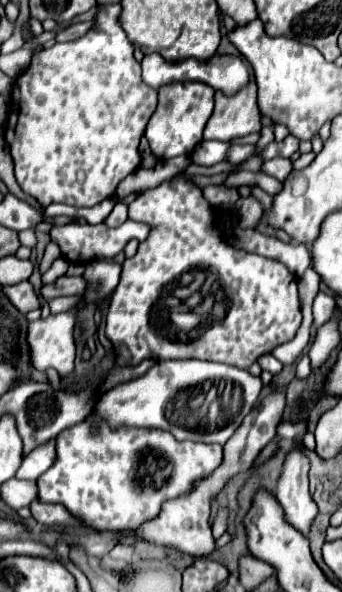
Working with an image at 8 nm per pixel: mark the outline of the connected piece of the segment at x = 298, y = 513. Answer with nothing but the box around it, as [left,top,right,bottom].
[276,450,318,536]

